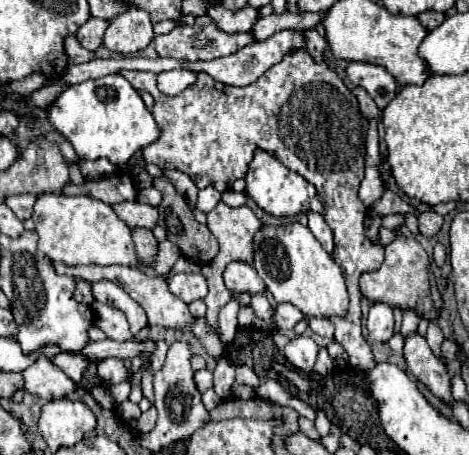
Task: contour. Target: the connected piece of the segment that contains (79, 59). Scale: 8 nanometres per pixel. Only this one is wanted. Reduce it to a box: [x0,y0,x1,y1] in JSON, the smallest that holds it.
[65,36,95,64]

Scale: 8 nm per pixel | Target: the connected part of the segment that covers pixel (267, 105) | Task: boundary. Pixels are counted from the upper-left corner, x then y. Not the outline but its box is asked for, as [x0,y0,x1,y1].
[121,50,383,370]

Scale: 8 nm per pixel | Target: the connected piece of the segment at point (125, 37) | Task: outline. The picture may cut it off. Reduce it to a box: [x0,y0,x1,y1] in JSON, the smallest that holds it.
[103,8,153,54]

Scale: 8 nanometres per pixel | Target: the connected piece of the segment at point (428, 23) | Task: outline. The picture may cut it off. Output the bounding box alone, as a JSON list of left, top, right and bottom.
[417,12,445,30]

